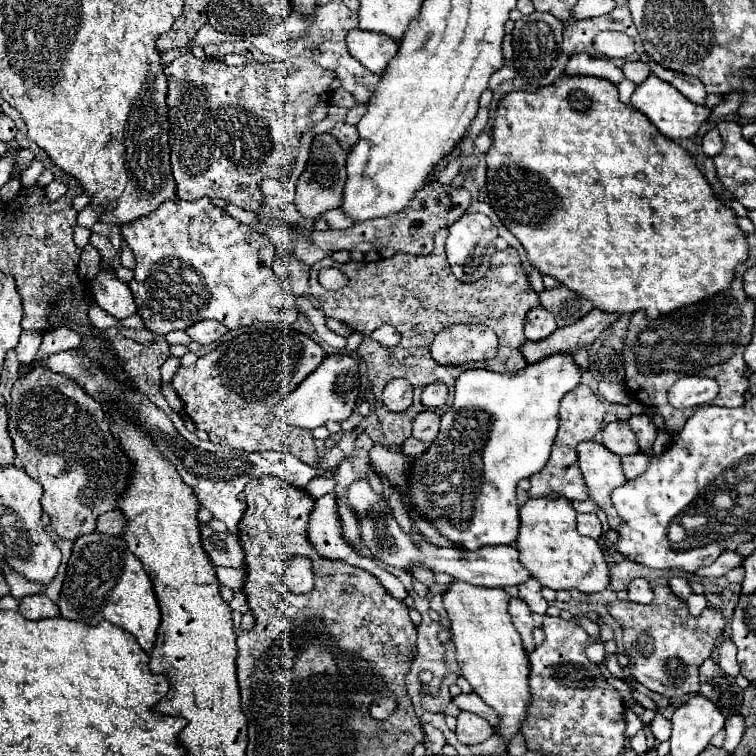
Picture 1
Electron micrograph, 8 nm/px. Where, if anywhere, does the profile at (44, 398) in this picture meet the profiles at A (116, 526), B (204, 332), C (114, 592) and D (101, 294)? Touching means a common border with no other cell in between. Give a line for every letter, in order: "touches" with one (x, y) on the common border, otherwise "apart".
A: touches (99, 515)
B: apart
C: touches (83, 535)
D: apart

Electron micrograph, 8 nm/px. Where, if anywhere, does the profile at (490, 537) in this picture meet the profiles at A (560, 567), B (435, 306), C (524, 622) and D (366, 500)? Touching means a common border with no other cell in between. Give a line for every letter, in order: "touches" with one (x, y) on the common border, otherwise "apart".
A: touches (519, 525)
B: touches (507, 372)
C: apart
D: touches (485, 547)

